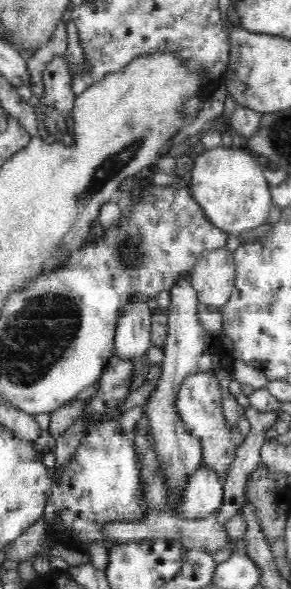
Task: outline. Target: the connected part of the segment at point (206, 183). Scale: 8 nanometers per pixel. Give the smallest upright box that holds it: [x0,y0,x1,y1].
[190,147,274,236]

